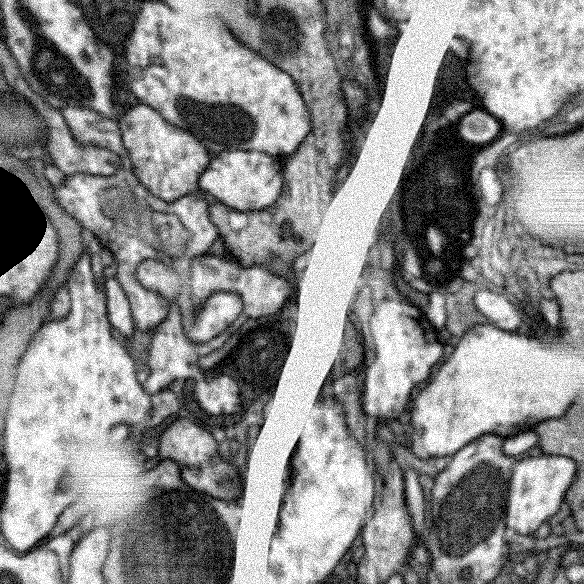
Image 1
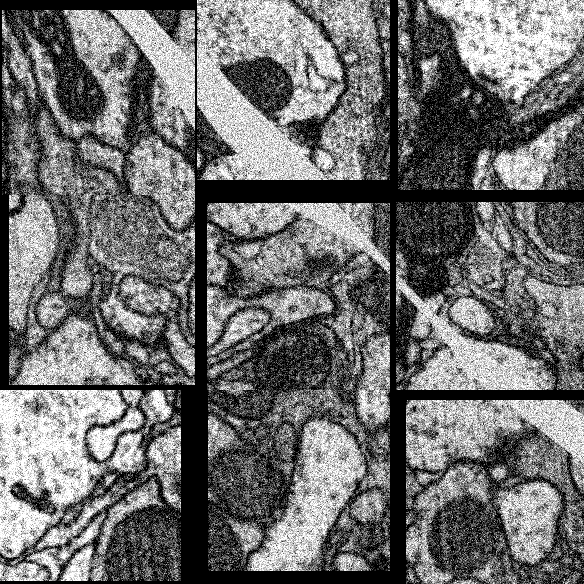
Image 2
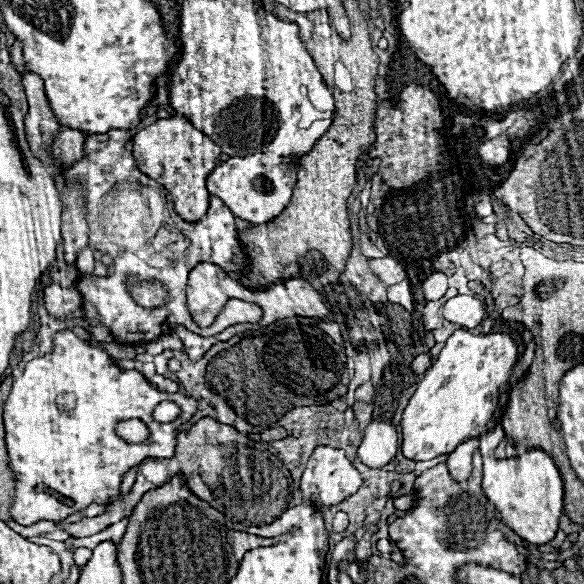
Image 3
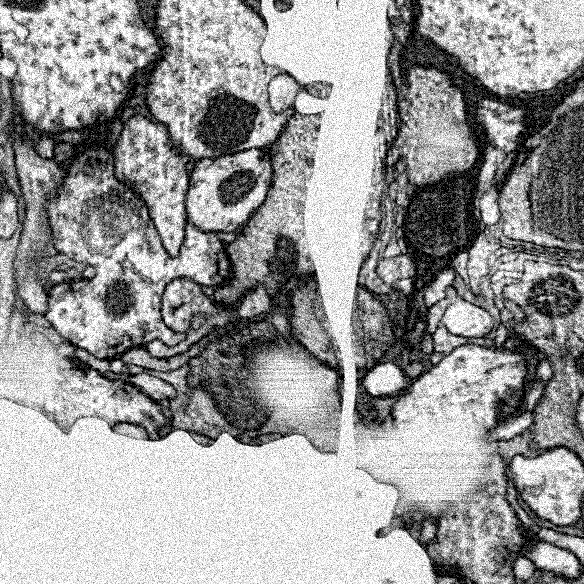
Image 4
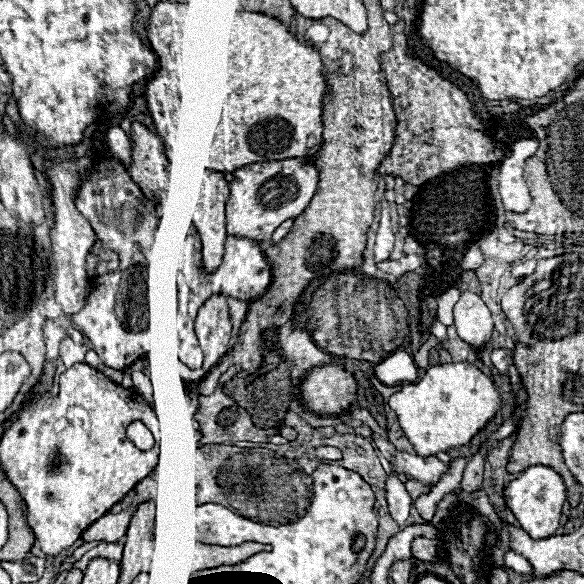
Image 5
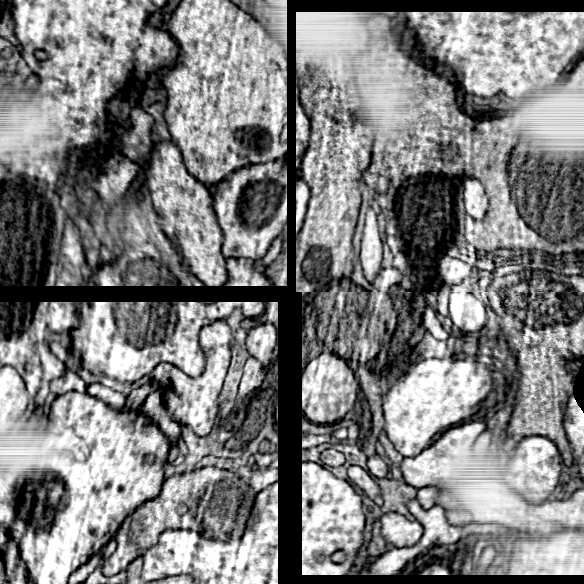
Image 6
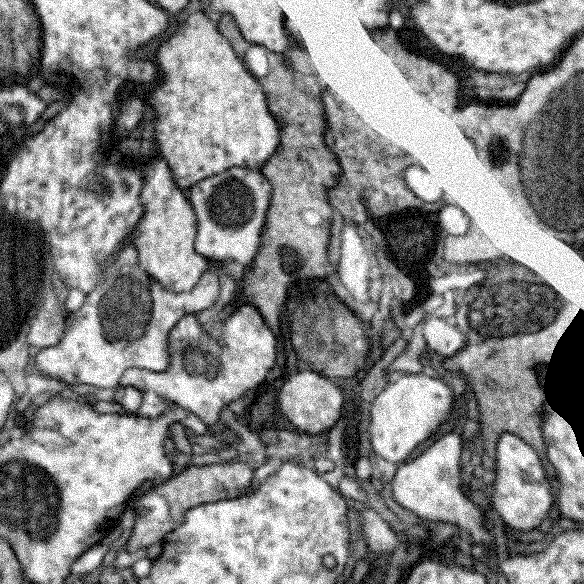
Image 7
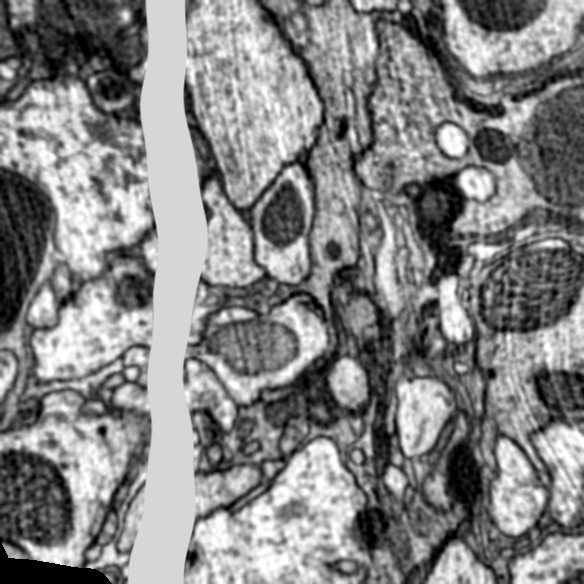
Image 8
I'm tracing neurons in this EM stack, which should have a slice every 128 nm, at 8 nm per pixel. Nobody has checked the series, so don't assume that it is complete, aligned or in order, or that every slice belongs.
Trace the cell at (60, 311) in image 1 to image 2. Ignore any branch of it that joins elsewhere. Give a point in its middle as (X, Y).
(53, 309)

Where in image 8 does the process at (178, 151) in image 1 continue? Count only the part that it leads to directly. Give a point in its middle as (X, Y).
(224, 256)

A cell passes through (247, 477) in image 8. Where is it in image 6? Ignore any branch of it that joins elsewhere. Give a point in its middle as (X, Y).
(173, 507)

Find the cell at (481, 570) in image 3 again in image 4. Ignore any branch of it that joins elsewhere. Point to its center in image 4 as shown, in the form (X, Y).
(524, 569)

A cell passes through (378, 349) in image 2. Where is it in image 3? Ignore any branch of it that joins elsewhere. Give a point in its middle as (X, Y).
(379, 446)

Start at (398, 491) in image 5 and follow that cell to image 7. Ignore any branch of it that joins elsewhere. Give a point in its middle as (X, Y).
(363, 468)

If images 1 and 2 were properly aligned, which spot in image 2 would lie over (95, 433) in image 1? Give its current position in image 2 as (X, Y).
(72, 443)

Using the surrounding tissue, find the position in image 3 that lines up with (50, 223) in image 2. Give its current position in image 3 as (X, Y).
(52, 213)

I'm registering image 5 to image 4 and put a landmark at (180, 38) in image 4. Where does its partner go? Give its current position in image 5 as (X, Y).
(169, 51)

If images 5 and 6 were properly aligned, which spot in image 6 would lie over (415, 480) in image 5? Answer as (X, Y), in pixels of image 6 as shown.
(401, 472)

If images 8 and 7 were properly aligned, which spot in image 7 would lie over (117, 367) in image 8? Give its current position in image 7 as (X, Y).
(113, 386)

